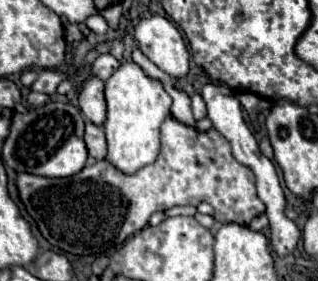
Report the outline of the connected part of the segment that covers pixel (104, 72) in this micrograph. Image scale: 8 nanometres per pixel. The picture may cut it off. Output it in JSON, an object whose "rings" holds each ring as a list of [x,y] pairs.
{"rings":[[[99,55],[95,61],[93,61],[93,65],[91,65],[91,69],[93,69],[93,75],[97,75],[99,79],[109,79],[109,75],[115,71],[119,67],[119,61],[113,57],[113,55]]]}

